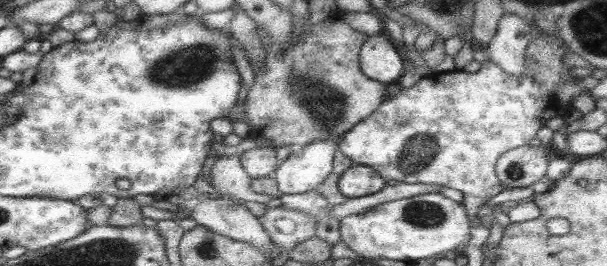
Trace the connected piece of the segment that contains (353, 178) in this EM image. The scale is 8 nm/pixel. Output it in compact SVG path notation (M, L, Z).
M353 164L338 176L337 189L347 199L359 198L383 189L385 181L370 166Z

